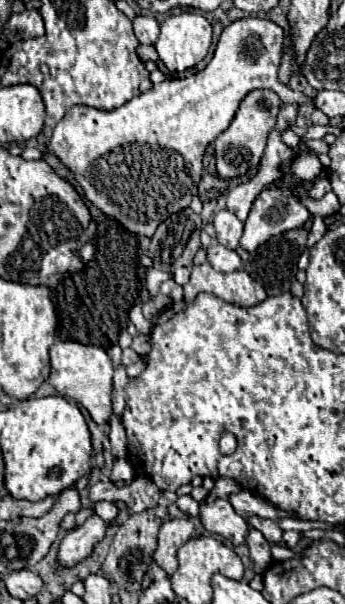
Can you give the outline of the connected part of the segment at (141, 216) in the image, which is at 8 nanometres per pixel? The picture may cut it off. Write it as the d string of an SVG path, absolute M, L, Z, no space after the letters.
M262 18L236 20L220 34L216 54L202 72L196 72L182 80L178 78L164 80L156 84L150 92L132 98L130 102L112 112L102 112L90 106L72 106L66 112L66 116L56 124L48 150L56 154L76 174L76 182L78 186L82 186L86 200L94 202L106 216L118 220L126 230L150 238L158 228L160 218L166 220L170 214L190 204L194 196L194 183L198 185L201 181L202 156L206 146L230 126L240 102L248 92L268 88L274 90L282 102L296 102L296 104L308 102L308 98L302 92L288 90L278 80L282 48L284 48L284 32L274 22Z

